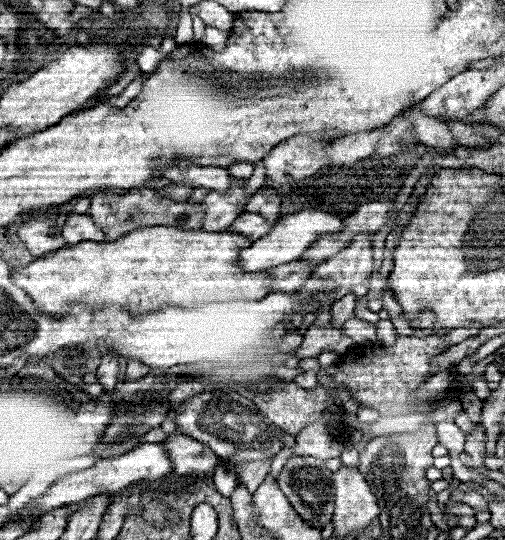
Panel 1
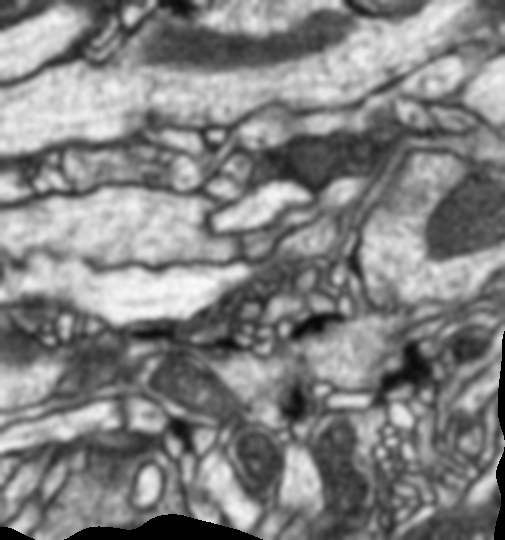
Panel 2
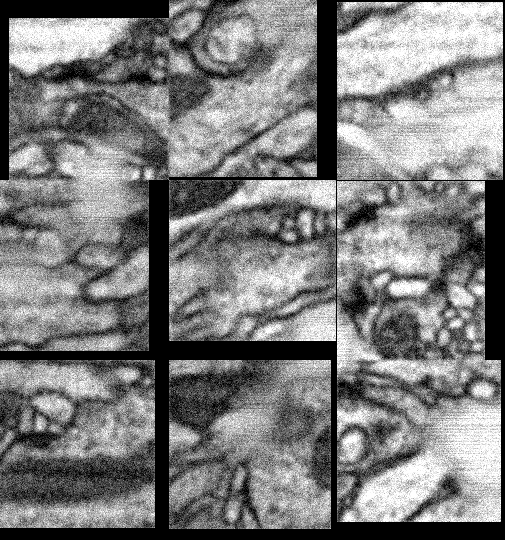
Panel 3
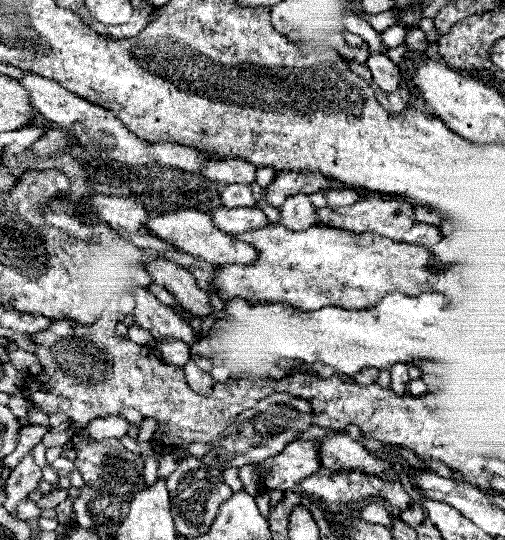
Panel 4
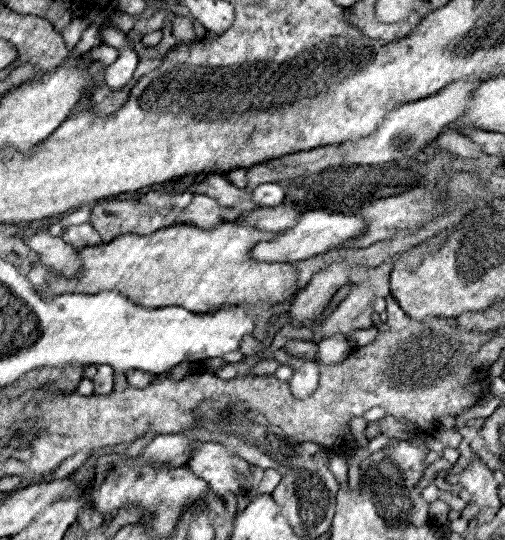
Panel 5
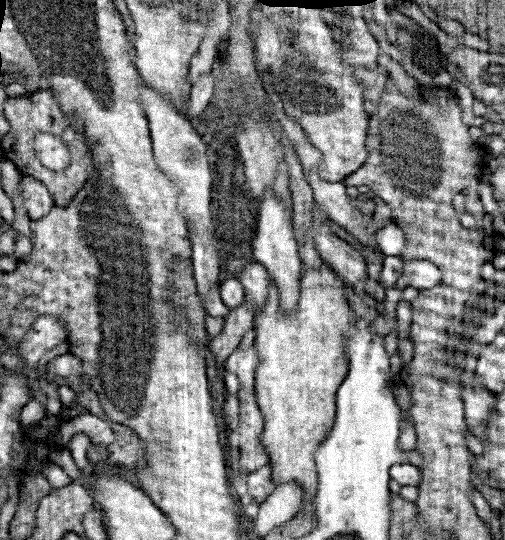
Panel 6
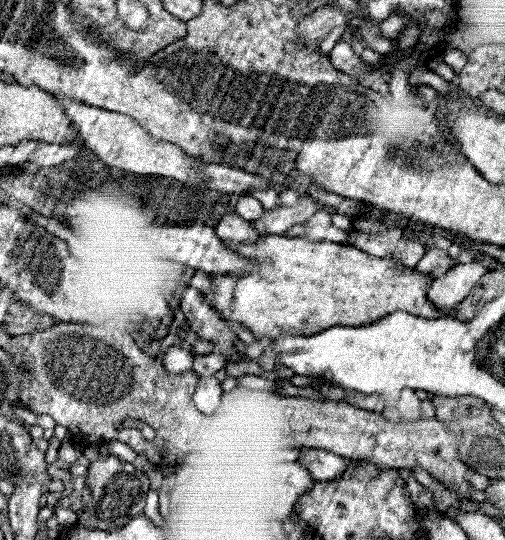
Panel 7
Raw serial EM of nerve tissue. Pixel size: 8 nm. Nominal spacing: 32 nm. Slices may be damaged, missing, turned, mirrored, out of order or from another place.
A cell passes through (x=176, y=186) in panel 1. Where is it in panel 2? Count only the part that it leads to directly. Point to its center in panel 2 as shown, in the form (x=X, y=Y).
(x=149, y=153)

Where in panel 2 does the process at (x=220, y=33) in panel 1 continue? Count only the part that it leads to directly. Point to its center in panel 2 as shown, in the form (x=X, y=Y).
(x=200, y=0)

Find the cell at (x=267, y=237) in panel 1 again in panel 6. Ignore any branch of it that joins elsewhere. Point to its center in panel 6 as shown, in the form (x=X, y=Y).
(x=275, y=245)

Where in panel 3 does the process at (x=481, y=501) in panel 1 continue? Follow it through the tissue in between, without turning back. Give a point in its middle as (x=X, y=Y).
(x=472, y=358)

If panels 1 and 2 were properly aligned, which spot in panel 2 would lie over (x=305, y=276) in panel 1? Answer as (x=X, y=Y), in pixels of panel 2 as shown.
(x=270, y=245)

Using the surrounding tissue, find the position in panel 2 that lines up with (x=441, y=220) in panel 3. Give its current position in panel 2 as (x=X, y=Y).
(x=388, y=338)

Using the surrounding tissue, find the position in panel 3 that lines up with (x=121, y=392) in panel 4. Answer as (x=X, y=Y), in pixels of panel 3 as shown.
(x=394, y=254)

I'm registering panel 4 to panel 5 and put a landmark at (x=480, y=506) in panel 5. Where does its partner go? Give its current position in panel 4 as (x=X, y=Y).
(x=24, y=506)

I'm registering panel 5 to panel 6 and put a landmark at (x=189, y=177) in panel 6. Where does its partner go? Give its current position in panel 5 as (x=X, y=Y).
(x=381, y=142)

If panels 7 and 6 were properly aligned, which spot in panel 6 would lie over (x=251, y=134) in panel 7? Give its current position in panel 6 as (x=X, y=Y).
(x=157, y=285)

